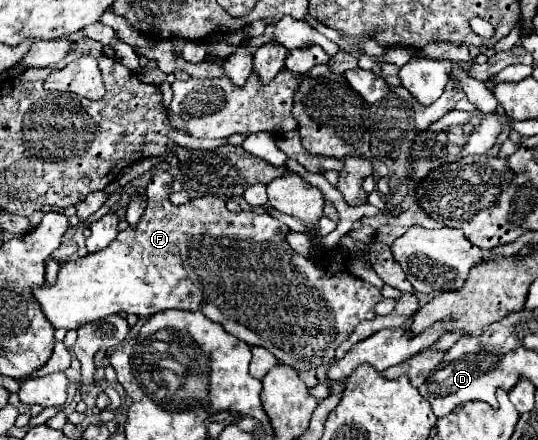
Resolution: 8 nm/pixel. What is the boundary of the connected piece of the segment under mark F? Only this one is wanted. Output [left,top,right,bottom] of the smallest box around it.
[32,172,382,372]

